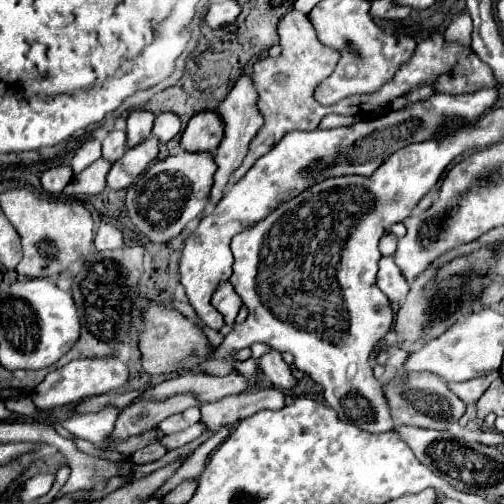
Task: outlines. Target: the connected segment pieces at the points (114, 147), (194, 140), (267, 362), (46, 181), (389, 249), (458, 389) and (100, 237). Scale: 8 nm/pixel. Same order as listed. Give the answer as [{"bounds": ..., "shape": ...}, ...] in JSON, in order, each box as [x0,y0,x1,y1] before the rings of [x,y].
[{"bounds":[103,130,127,162],"shape":[[[111,130],[103,140],[103,158],[109,162],[119,160],[127,150],[127,134],[123,130]]]},{"bounds":[181,110,223,152],"shape":[[[207,110],[195,114],[183,136],[181,136],[181,148],[185,152],[215,152],[223,138],[223,124],[217,116],[217,112]]]},{"bounds":[257,350,295,390],"shape":[[[269,350],[267,354],[263,354],[263,356],[257,360],[257,366],[259,366],[261,372],[265,374],[265,378],[271,380],[277,388],[287,390],[287,388],[293,388],[293,386],[295,386],[295,378],[291,376],[289,366],[283,362],[281,352]]]},{"bounds":[41,166,73,194],"shape":[[[55,166],[43,172],[41,184],[49,194],[59,194],[69,184],[71,176],[73,176],[71,166]]]},{"bounds":[379,232,397,256],"shape":[[[387,232],[387,234],[381,238],[381,242],[379,242],[379,250],[381,250],[381,254],[383,254],[383,256],[393,256],[393,254],[395,254],[395,244],[397,244],[395,234]]]},{"bounds":[449,371,500,402],"shape":[[[493,371],[477,377],[477,380],[469,380],[469,382],[461,382],[461,384],[449,384],[449,390],[453,394],[457,394],[463,402],[473,402],[473,400],[479,400],[491,382],[500,375],[499,371]]]},{"bounds":[95,224,123,250],"shape":[[[101,224],[95,236],[95,248],[97,250],[115,250],[123,246],[123,234],[111,224]]]}]

